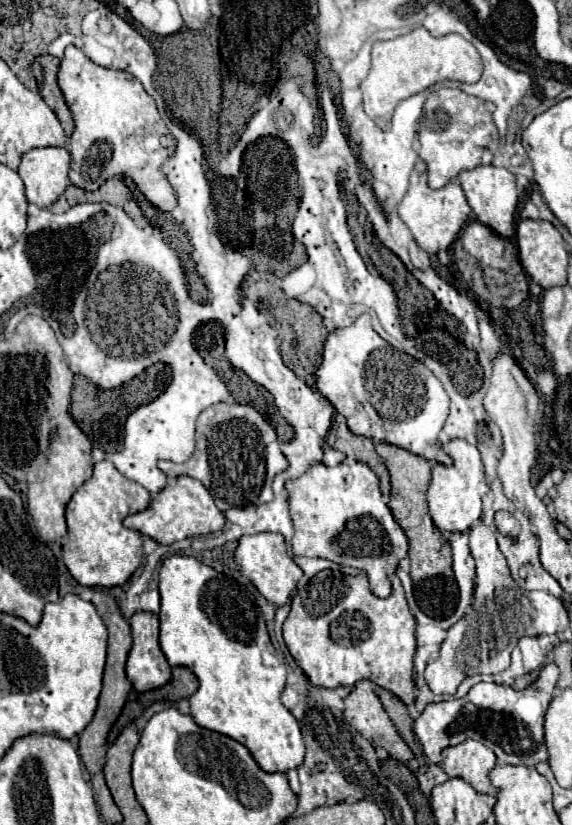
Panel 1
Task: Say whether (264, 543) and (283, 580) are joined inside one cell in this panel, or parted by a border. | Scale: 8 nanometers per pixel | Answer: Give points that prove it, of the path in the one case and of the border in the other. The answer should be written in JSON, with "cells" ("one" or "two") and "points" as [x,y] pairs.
{"cells":"one","points":[[269,562]]}

